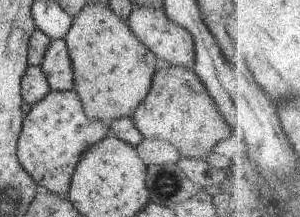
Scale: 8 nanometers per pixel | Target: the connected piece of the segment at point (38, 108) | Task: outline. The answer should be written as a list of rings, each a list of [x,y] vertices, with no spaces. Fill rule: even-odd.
[[[50,91],[48,96],[32,105],[22,124],[18,142],[18,160],[26,172],[48,191],[66,196],[71,176],[82,155],[91,146],[108,136],[109,124],[86,116],[76,91]]]

